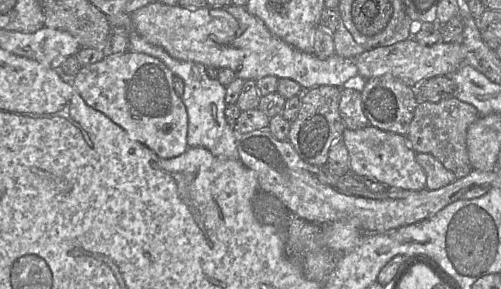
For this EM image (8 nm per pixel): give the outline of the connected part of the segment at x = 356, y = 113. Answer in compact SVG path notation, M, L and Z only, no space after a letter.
M360 75L354 77L354 83L346 82L340 91L339 112L346 128L359 130L370 125L363 112L361 94L364 81Z

